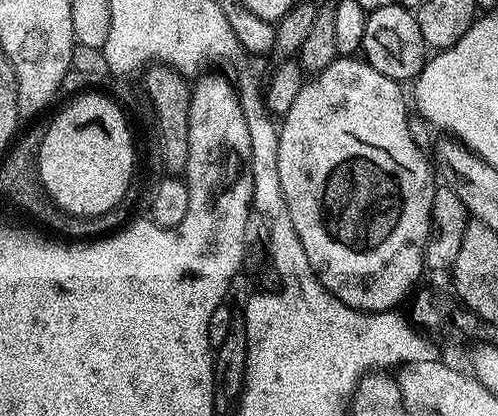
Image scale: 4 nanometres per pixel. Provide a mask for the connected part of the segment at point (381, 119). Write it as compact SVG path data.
M337 57L326 70L305 82L298 97L294 97L294 105L290 105L279 124L278 177L282 177L282 193L286 197L286 205L290 205L290 218L294 220L294 229L298 229L302 249L306 249L306 257L310 257L310 265L322 285L326 285L326 289L330 289L334 297L359 311L390 311L399 308L399 303L411 293L412 286L419 281L420 274L425 274L426 271L424 250L432 228L432 202L438 183L437 180L432 180L429 156L420 152L410 137L407 125L410 103L406 98L406 91L400 87L403 86L397 80L386 77L386 73L378 73L378 69L371 67L363 57Z

